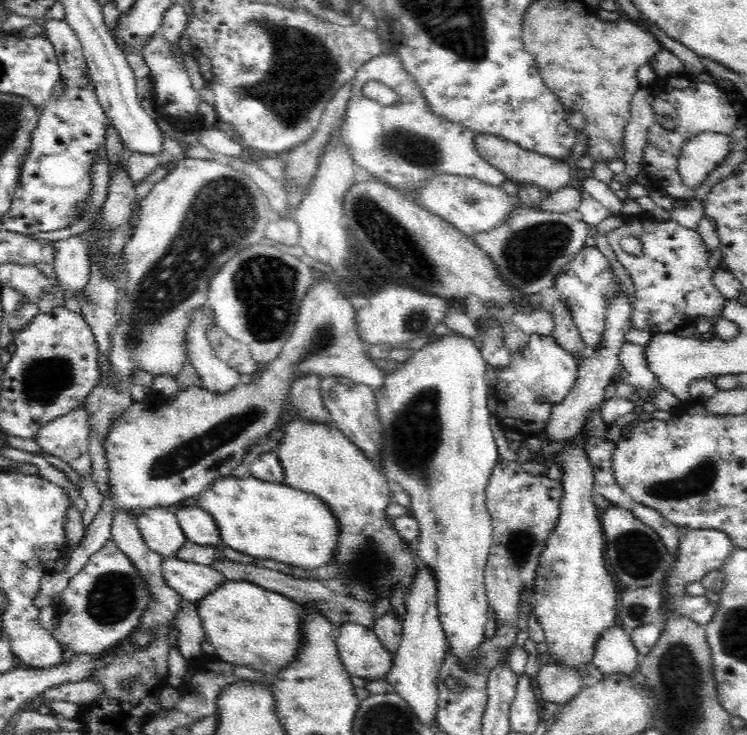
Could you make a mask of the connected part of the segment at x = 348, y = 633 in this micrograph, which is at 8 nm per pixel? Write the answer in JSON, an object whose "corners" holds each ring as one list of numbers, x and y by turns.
{"corners":[[347,623,336,629,335,637,340,660,351,676,385,680,392,668,393,656,373,628]]}

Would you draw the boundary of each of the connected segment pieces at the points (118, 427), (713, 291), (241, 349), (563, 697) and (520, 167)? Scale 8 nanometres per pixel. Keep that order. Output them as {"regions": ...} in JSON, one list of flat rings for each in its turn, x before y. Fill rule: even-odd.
{"regions":[[[318,277,316,278,315,284,307,291,307,294,301,302,299,315,295,325,293,326,293,333,284,343,282,352,278,354,278,358,276,358,276,360,272,360,272,362,268,362,268,364,263,365,264,370,260,372,260,377,257,382,251,382,249,384,238,382,234,388,228,390,228,392,224,392,224,394,221,392,210,392,203,386,188,386,188,388,179,388,178,394,176,394,176,396,172,396,172,398,163,398,163,396,158,395,158,393,151,392,141,401,133,400,132,406,130,406,130,408,122,414,122,418,116,418,116,420,114,420,114,424,112,424,112,428,110,428,110,432,106,434,106,440,104,440,104,449,106,449,106,458,108,459,108,475,110,475,112,497,104,500,100,513,96,514,94,521,86,529,85,537,81,540,81,544,74,550,74,552,72,552,66,569,59,572,52,570,52,573,45,574,41,578,39,593,33,600,33,603,40,609,47,606,55,607,57,596,66,588,70,579,84,569,84,566,88,563,90,556,92,556,92,554,96,554,98,550,102,550,102,546,104,546,104,544,108,542,107,540,111,538,112,520,114,520,116,512,126,512,126,510,132,510,136,507,140,507,145,510,156,508,174,509,174,506,180,504,181,501,187,498,192,498,193,496,199,496,201,493,204,493,204,490,211,488,214,482,217,482,221,478,230,476,230,474,232,474,232,470,242,464,248,450,251,450,250,448,252,446,256,446,256,444,253,444,253,441,250,440,254,440,254,438,258,438,259,436,267,436,276,428,276,424,278,424,278,420,280,420,280,416,282,416,282,412,284,412,284,406,286,406,288,401,290,402,291,384,294,379,310,373,320,375,322,377,340,376,349,378,356,384,368,385,373,391,380,390,385,381,386,371,378,369,378,367,372,363,370,355,368,351,366,351,366,345,357,330,356,312,357,310,355,310,354,307,352,307,352,304,347,300,347,295,343,294,338,289,336,282,333,283,328,279]],[[624,216,625,223,619,228,609,231,606,236,611,248,615,252,620,264,628,270,628,274,634,282,636,300,633,301,631,323,636,330,645,330,653,334,674,333,677,328,692,325,694,318,717,319,723,312,726,298,716,289,713,280,713,270,708,266,708,249,700,238,696,228,684,228,675,220,642,222,637,216],[627,236,634,236,642,243,642,255,629,254,620,247,620,240]],[[212,324,207,337,215,354,240,374,250,375,258,370,259,363,249,352,248,345,228,336,218,325]],[[543,665,531,680,534,696,538,700,558,704,568,702,582,690,584,675,568,665]],[[475,133,475,137,475,150,480,154,480,157,504,173,508,180,517,182,518,185,534,184,542,190,548,190,550,193,553,193,562,187,573,184,574,171,570,169,566,161,544,157,536,152,525,150,514,142,505,140,494,134]]]}

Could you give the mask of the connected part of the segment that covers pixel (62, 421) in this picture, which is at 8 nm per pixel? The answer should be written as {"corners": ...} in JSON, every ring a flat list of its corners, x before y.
{"corners":[[84,406,42,426,34,436,46,455,56,456,70,473,81,478,91,474,89,438,90,415]]}

